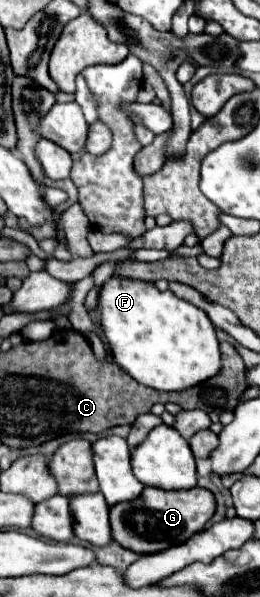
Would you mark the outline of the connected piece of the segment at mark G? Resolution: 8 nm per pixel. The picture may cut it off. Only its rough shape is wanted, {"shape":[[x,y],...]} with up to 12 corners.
{"shape":[[209,489],[157,491],[111,507],[113,539],[159,553],[203,531]]}

